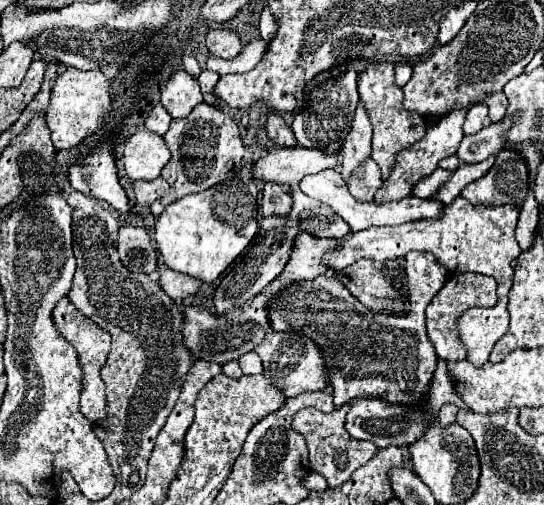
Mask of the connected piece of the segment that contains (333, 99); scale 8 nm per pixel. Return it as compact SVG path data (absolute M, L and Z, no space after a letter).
M354 70L322 84L320 88L312 90L308 106L294 118L292 130L296 140L304 148L318 148L324 154L336 154L350 132L350 122L354 120L354 110L358 106L358 74Z

